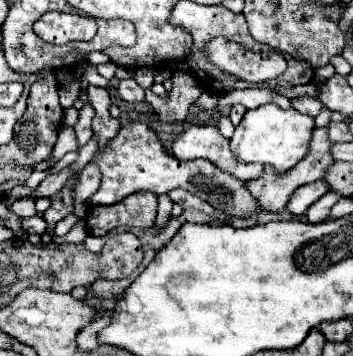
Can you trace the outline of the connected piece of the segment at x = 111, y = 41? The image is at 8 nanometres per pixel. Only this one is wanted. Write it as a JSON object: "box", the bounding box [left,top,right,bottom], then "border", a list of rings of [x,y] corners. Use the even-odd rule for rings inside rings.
{"box":[81,19,135,51],"border":[[[97,19],[97,35],[91,41],[81,43],[83,51],[103,51],[107,45],[129,47],[135,43],[135,29],[129,21],[103,21]]]}

